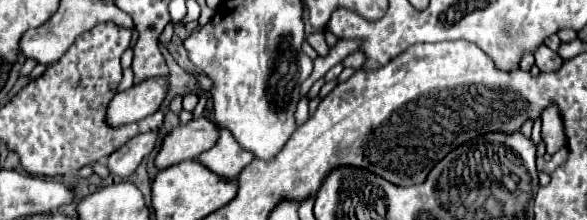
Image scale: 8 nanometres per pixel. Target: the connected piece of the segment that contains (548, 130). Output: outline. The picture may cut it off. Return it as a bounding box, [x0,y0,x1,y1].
[541,106,565,154]

